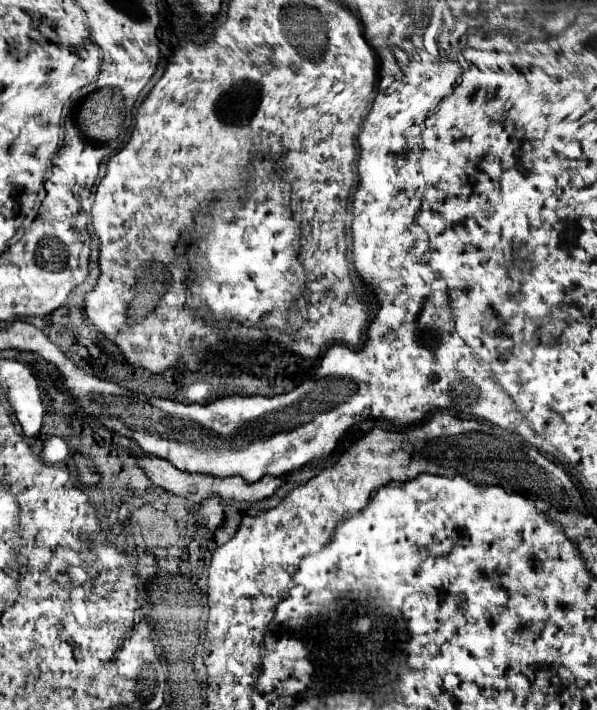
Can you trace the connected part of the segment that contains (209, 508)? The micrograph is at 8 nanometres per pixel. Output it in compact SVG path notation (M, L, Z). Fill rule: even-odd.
M209 497L207 501L203 501L199 509L199 521L209 529L215 529L223 523L223 509L219 503L219 497Z

